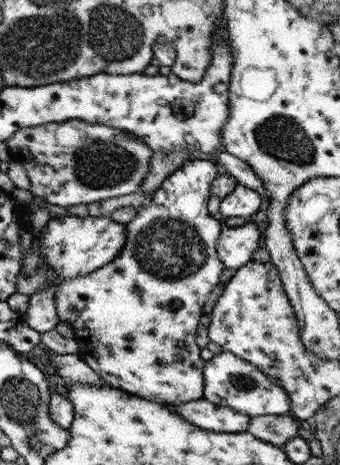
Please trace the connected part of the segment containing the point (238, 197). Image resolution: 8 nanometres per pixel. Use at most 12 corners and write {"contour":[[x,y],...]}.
{"contour":[[244,185],[220,200],[218,217],[248,218],[262,201]]}

